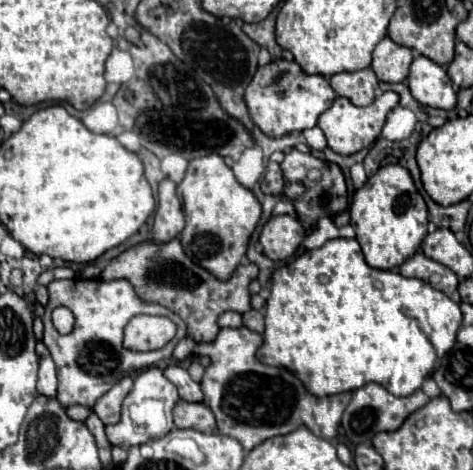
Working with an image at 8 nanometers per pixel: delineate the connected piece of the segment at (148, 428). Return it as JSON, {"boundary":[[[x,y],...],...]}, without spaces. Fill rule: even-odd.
{"boundary":[[[150,367],[150,369],[142,371],[134,381],[132,391],[128,393],[128,397],[122,403],[122,419],[116,425],[106,427],[110,445],[120,445],[124,449],[130,449],[130,447],[142,445],[150,439],[164,437],[174,425],[172,423],[172,407],[176,405],[178,399],[180,399],[178,389],[164,377],[162,369]]]}

